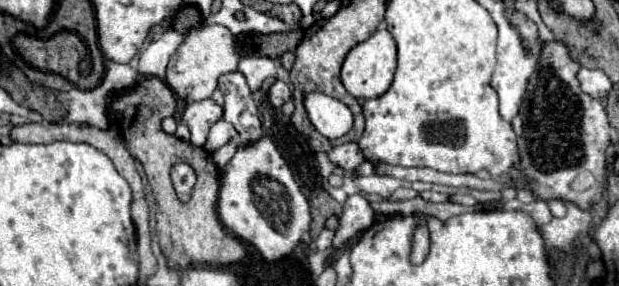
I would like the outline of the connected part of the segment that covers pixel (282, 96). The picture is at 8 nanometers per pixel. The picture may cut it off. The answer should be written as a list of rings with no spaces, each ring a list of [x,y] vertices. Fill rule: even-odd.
[[[277,80],[277,82],[271,86],[271,90],[269,90],[269,100],[271,100],[271,104],[273,104],[275,108],[281,108],[285,102],[291,100],[291,90],[289,90],[289,86],[287,86],[285,82]]]

